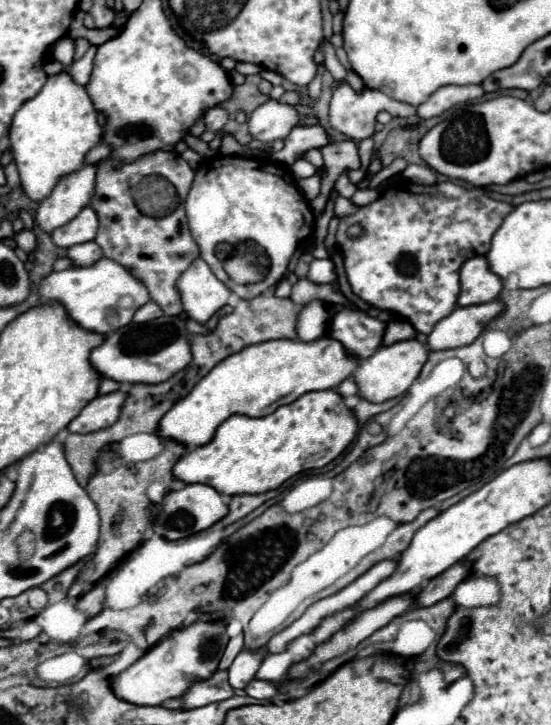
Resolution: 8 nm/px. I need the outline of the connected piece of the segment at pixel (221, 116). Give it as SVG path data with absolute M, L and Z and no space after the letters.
M212 107L206 115L204 115L204 123L206 123L206 129L208 131L222 131L222 127L226 125L228 121L228 111L224 107Z

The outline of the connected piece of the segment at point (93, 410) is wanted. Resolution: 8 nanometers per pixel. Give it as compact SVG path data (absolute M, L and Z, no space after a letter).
M122 389L108 393L108 395L98 395L68 425L68 431L70 433L94 433L104 427L110 427L120 417L126 397L128 397L128 393Z

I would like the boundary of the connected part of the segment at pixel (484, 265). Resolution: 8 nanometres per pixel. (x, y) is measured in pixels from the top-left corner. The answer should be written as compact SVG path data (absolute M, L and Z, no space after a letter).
M472 257L460 267L458 305L478 305L494 301L502 291L502 279L490 271L486 257Z

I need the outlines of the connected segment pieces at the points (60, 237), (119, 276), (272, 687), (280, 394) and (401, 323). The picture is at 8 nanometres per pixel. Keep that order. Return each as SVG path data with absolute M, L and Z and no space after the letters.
M84 207L72 221L68 221L64 227L58 227L52 231L52 241L58 247L72 247L86 241L92 241L98 231L98 215L92 207Z
M102 257L88 267L74 267L50 273L40 285L40 295L42 301L60 301L66 307L70 319L80 327L104 335L114 329L126 327L132 321L134 313L150 301L146 285L140 279L136 279L128 271L128 267L108 257Z
M254 679L248 683L246 687L246 693L250 697L256 697L256 699L270 699L278 693L280 689L280 683L272 683L272 681L262 681L262 679Z
M330 335L316 341L272 339L248 345L220 361L184 399L180 399L180 403L164 415L158 431L186 447L204 445L212 439L216 427L230 415L270 415L280 405L288 405L304 393L338 387L344 379L354 375L358 363L360 359Z
M392 319L386 323L386 329L384 329L384 337L382 337L382 345L388 347L392 343L398 343L398 341L406 341L406 339L414 339L416 337L416 331L412 329L412 325L404 319Z

